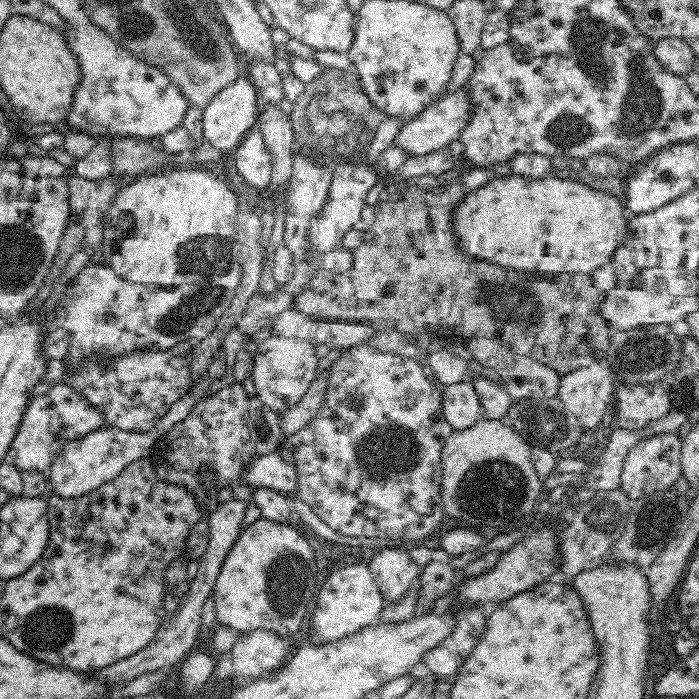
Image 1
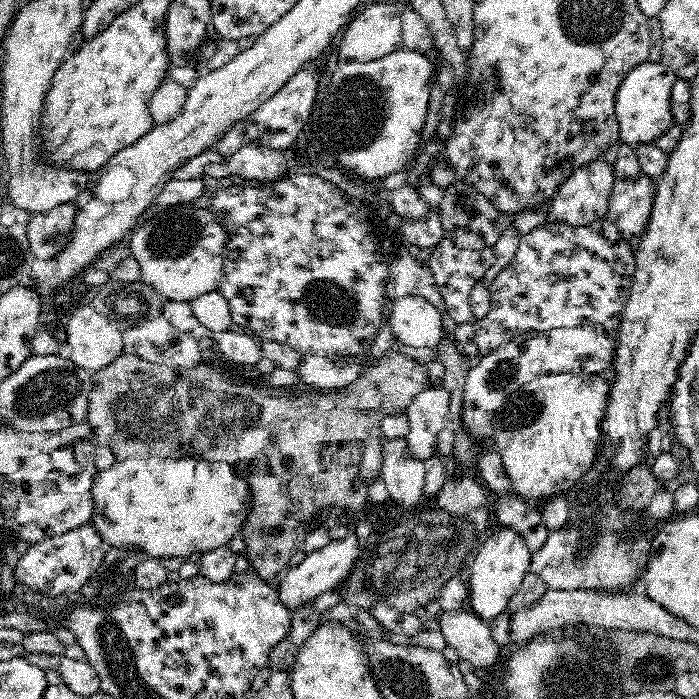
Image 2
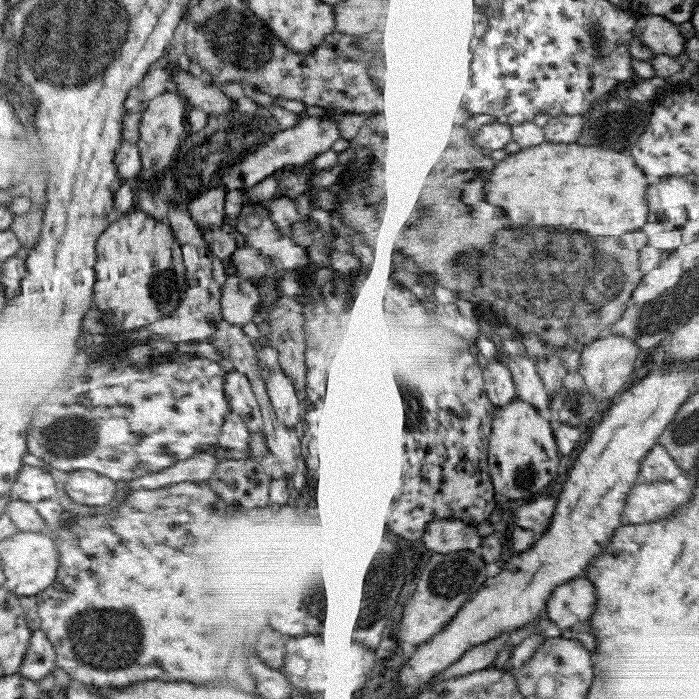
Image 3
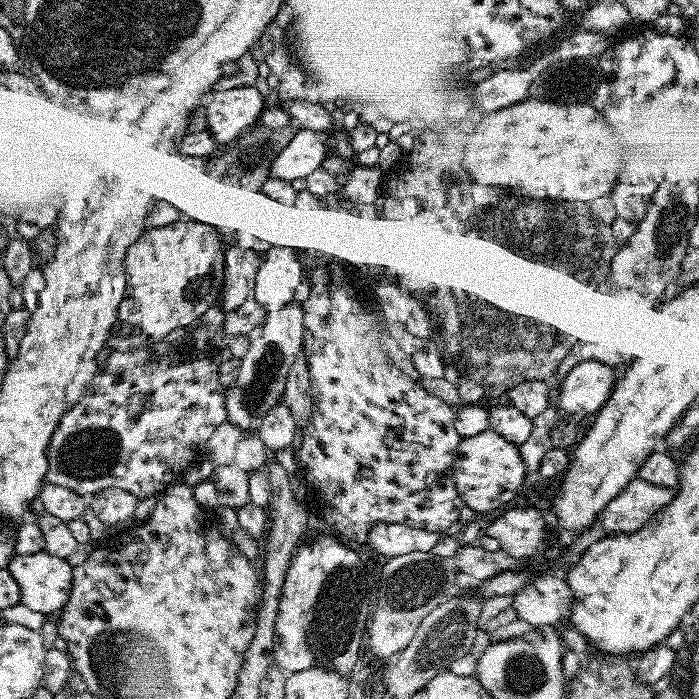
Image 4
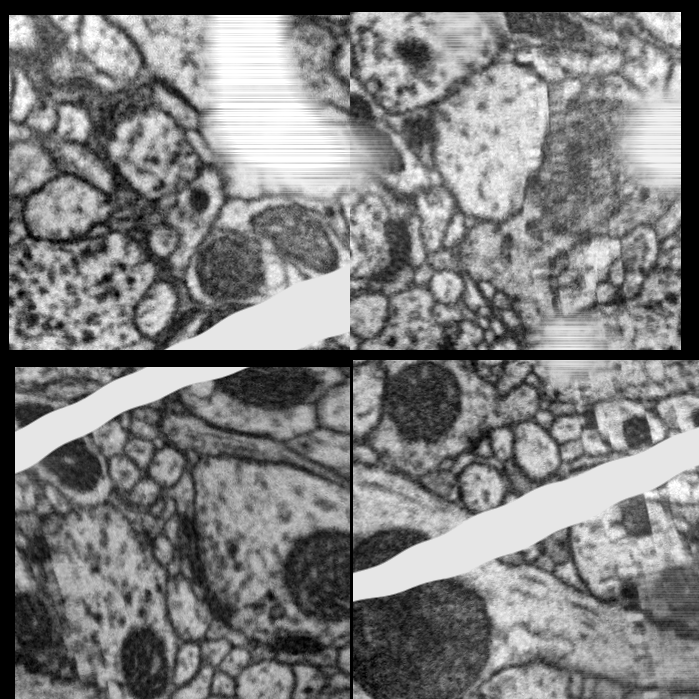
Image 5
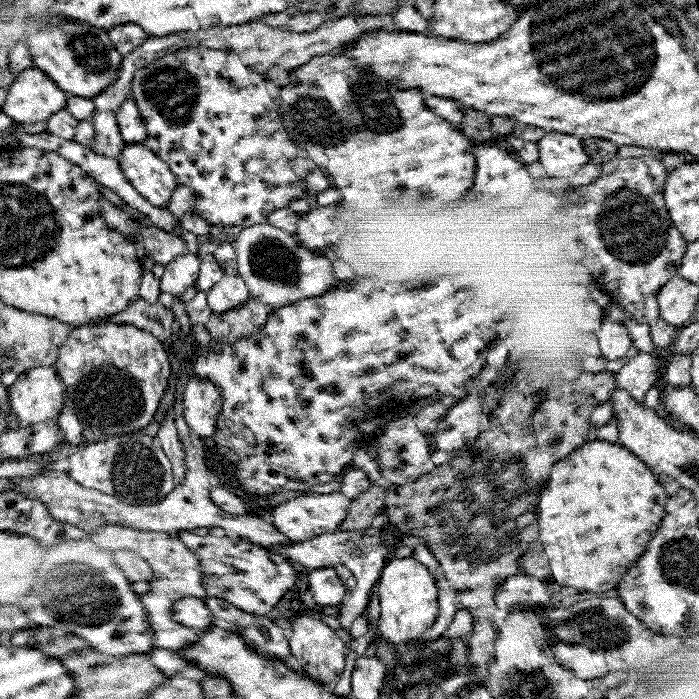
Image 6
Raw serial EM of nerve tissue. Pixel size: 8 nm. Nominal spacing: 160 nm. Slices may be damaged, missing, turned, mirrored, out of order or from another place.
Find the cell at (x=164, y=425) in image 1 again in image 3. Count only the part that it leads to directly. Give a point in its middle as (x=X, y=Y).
(x=87, y=487)

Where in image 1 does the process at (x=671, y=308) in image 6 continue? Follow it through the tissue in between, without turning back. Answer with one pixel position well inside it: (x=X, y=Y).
(x=470, y=15)

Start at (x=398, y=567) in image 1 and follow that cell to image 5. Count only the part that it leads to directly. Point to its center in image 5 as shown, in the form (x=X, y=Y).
(x=154, y=313)

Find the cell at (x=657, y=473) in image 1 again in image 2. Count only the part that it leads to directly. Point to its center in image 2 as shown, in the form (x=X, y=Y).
(x=15, y=314)

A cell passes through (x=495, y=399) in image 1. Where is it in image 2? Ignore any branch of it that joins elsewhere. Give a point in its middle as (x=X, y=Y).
(x=179, y=313)

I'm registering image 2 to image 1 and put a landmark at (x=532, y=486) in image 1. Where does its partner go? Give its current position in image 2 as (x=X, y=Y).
(x=132, y=249)

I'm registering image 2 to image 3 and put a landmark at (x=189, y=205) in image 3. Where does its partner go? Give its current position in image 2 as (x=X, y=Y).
(x=471, y=495)

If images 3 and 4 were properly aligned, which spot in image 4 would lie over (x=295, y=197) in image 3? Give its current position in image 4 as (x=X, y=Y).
(x=344, y=189)

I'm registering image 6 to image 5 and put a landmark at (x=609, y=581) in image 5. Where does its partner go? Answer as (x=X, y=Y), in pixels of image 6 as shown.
(x=412, y=119)

